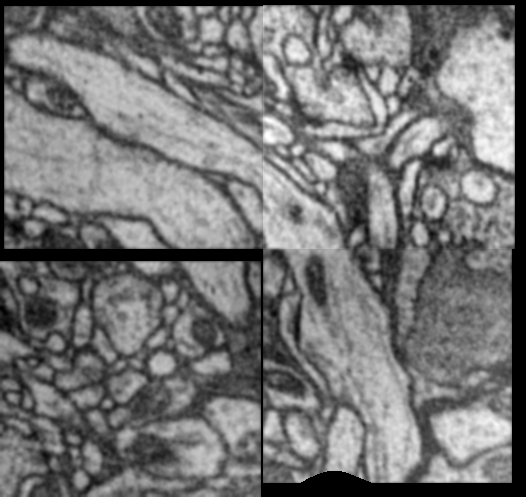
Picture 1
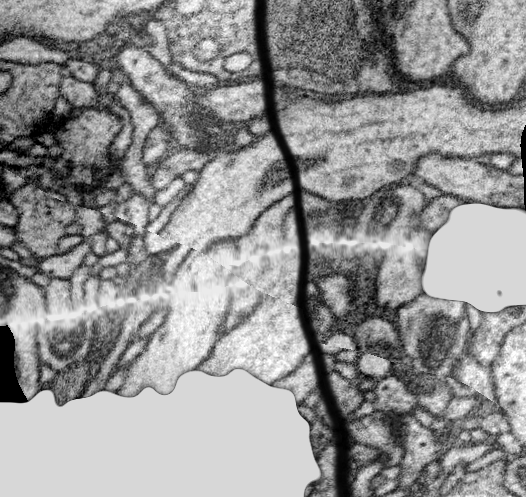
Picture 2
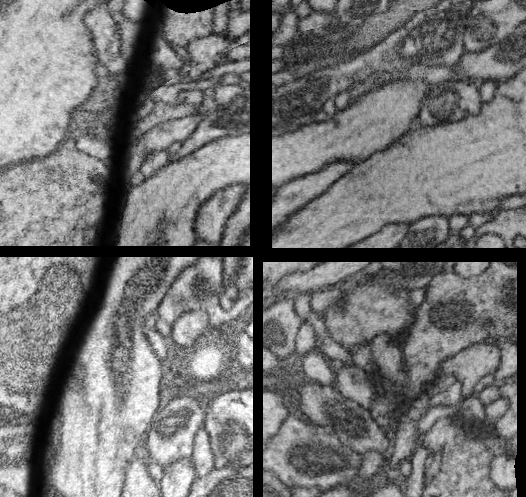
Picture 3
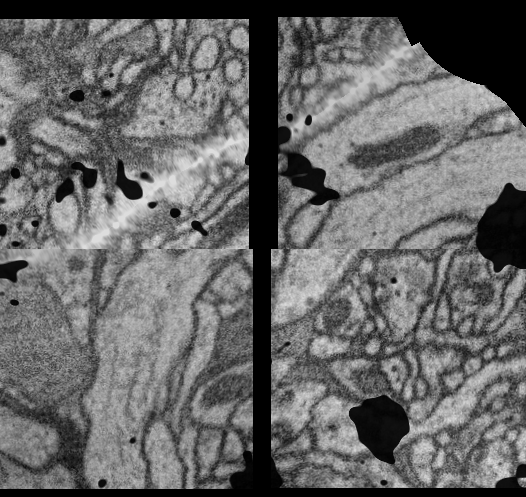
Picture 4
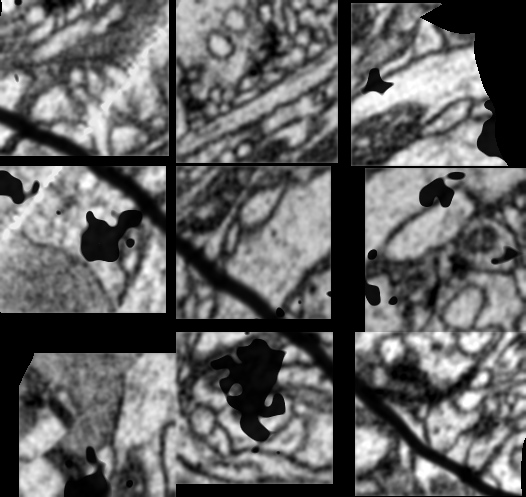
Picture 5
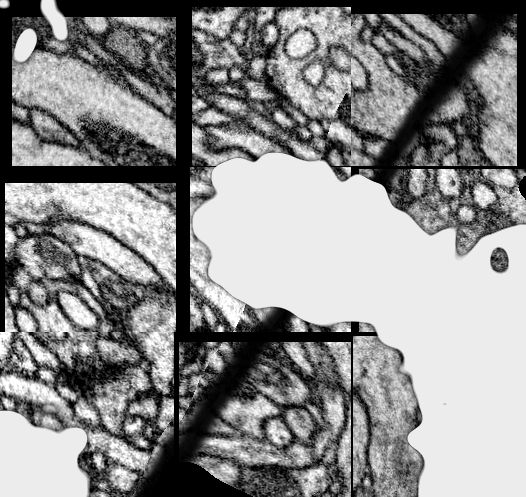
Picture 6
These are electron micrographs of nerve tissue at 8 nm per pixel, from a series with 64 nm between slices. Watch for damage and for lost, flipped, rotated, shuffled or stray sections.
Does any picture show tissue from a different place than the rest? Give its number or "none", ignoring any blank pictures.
none

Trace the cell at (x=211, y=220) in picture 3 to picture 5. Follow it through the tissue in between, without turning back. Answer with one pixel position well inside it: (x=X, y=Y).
(x=257, y=207)

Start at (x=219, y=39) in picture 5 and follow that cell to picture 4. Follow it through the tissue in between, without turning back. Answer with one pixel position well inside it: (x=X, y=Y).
(x=234, y=69)

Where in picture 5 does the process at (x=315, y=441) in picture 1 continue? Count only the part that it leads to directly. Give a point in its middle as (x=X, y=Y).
(x=201, y=419)

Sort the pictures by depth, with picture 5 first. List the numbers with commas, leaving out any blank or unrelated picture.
5, 6, 4, 1, 2, 3

